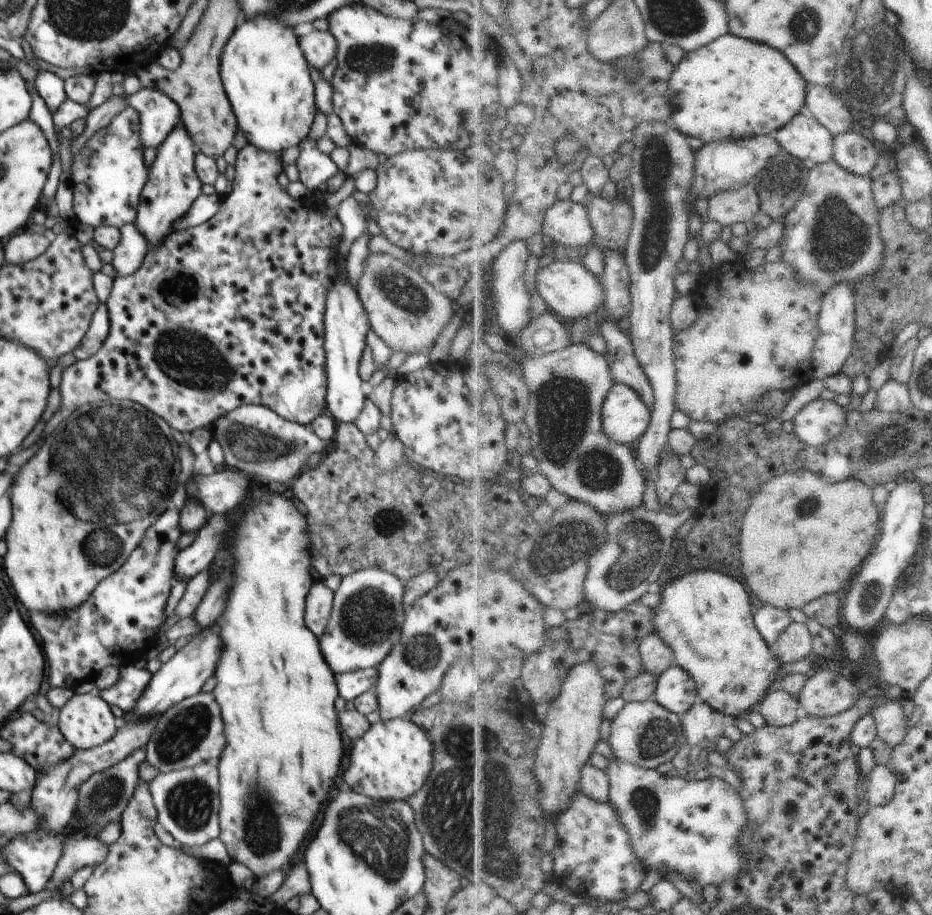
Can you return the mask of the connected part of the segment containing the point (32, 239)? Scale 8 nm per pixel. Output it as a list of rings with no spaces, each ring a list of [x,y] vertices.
[[[22,230],[14,235],[3,246],[5,262],[11,265],[20,265],[34,260],[36,256],[44,254],[50,246],[51,235],[42,235]]]

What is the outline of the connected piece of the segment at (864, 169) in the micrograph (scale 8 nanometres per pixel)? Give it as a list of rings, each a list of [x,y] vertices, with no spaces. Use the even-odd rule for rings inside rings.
[[[856,130],[842,132],[840,136],[835,136],[835,140],[835,159],[838,164],[858,176],[870,176],[881,155],[879,143]]]

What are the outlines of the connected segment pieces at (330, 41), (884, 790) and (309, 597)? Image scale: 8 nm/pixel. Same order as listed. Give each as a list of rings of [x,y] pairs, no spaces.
[[[315,29],[310,34],[300,36],[299,42],[304,58],[309,66],[316,70],[321,71],[336,56],[336,38],[330,34],[329,30],[320,32]]]
[[[877,765],[869,776],[866,793],[871,806],[888,806],[896,796],[899,778],[899,772],[891,769],[889,765]]]
[[[313,582],[314,586],[306,595],[306,626],[316,634],[324,634],[326,624],[332,614],[333,591],[324,582]]]

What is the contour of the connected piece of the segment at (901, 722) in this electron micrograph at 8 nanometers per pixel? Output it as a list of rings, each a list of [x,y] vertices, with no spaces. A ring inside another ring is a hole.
[[[890,702],[886,706],[880,706],[874,714],[879,724],[879,737],[889,742],[894,748],[904,744],[913,723],[906,718],[904,706],[897,702]]]

